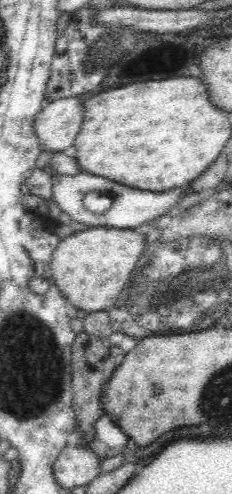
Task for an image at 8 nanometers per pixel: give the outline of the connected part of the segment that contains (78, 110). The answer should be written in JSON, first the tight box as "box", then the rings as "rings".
{"box":[34,96,84,152],"rings":[[[76,96],[51,101],[42,107],[34,121],[42,149],[60,152],[74,145],[83,123],[84,103]]]}

